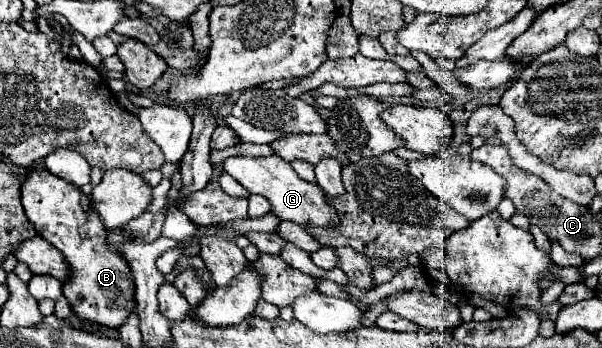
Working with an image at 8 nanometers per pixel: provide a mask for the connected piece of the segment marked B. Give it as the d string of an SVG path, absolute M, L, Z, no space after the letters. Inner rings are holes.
M32 169L22 181L22 207L26 211L28 221L36 227L38 235L52 243L56 249L62 251L68 265L72 267L70 281L64 283L64 295L70 301L74 313L86 321L94 321L98 325L106 327L120 327L126 315L132 311L134 303L134 279L130 267L124 263L120 255L110 251L106 247L106 227L102 225L98 213L92 209L90 199L86 195L86 205L82 205L82 191L74 187L72 183L66 183L64 179L58 179L56 175L50 175L46 169Z

